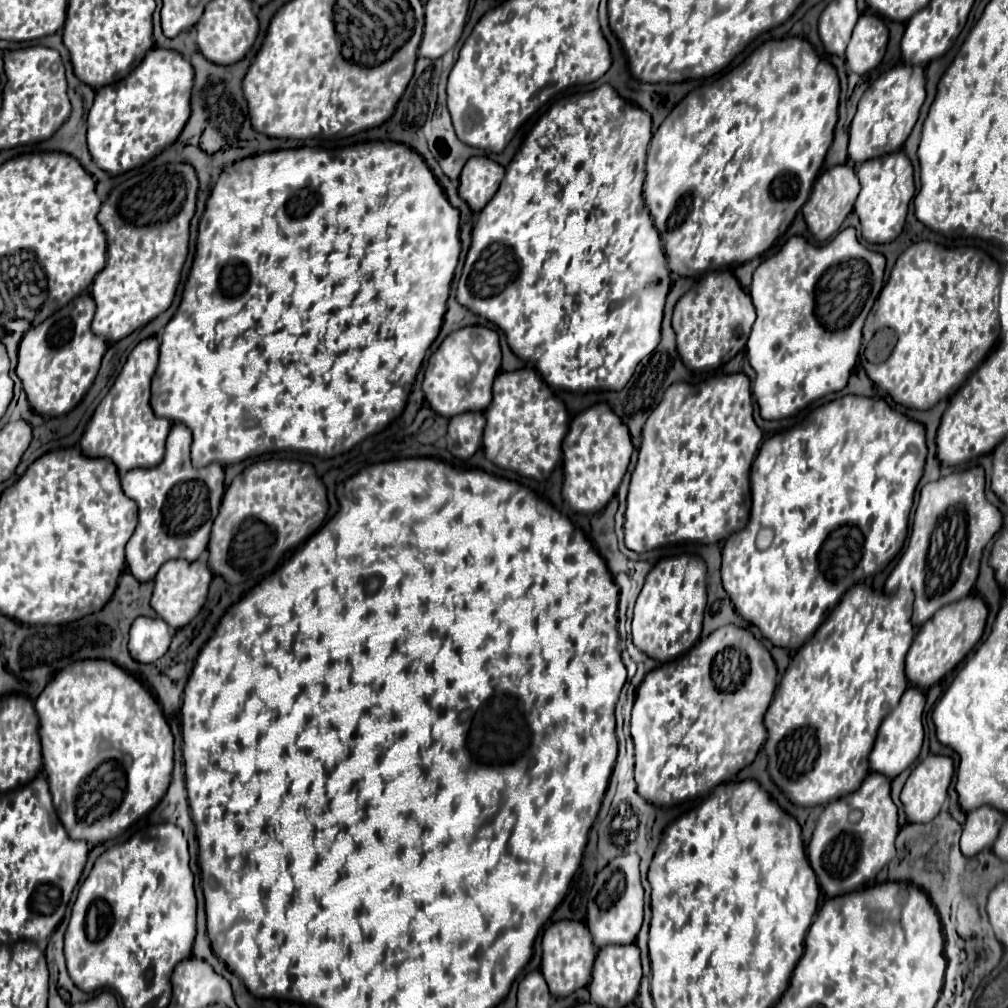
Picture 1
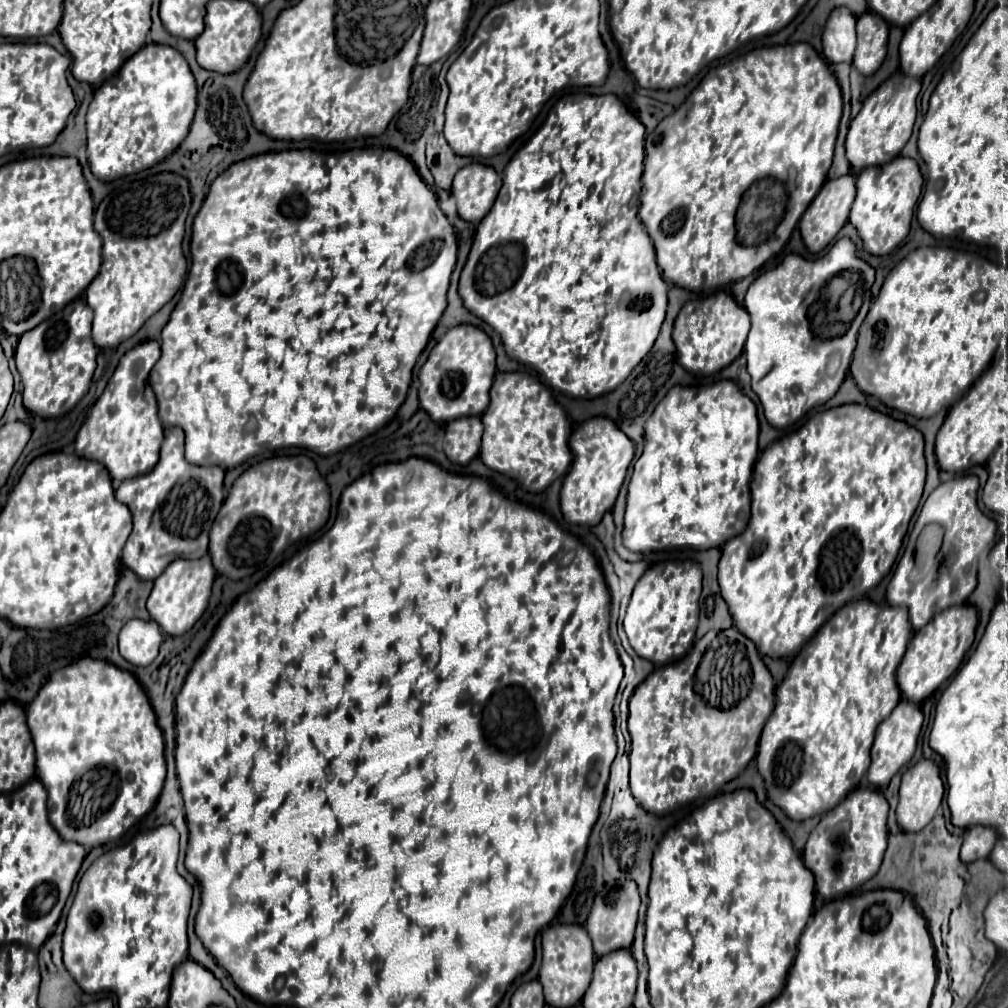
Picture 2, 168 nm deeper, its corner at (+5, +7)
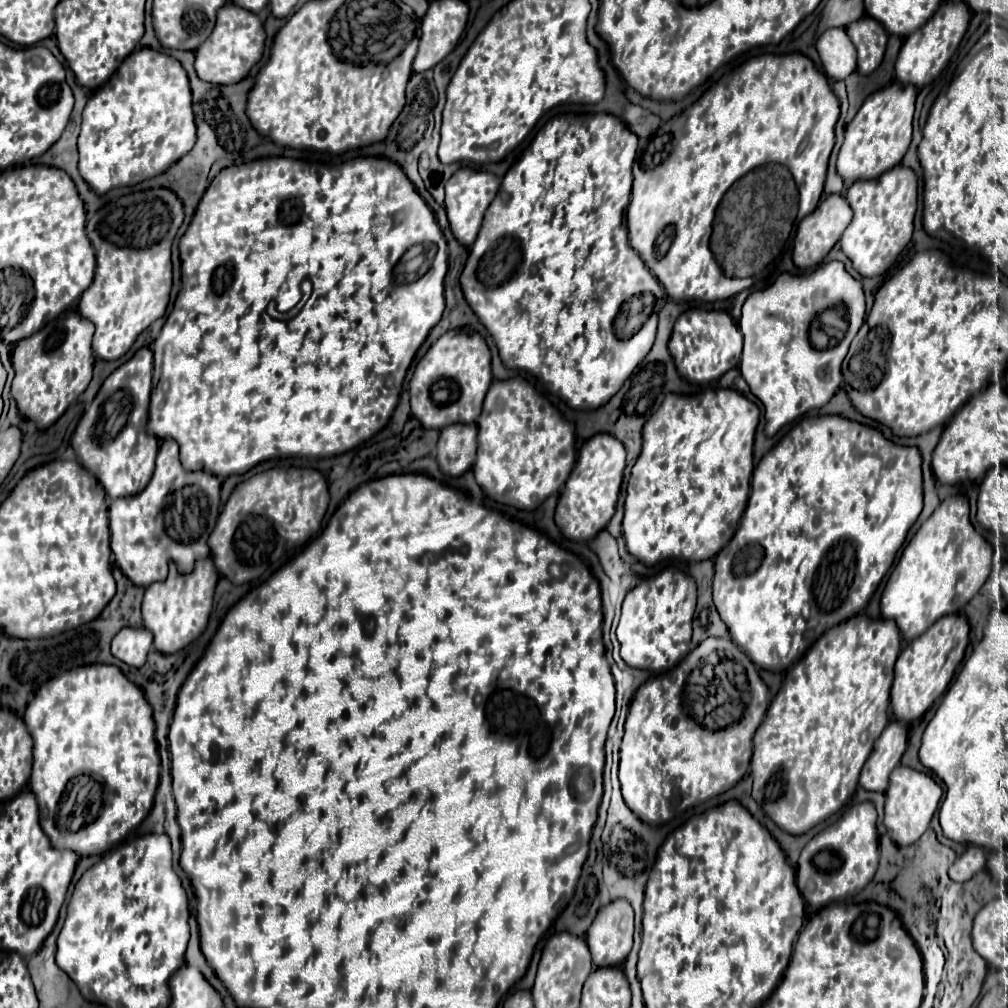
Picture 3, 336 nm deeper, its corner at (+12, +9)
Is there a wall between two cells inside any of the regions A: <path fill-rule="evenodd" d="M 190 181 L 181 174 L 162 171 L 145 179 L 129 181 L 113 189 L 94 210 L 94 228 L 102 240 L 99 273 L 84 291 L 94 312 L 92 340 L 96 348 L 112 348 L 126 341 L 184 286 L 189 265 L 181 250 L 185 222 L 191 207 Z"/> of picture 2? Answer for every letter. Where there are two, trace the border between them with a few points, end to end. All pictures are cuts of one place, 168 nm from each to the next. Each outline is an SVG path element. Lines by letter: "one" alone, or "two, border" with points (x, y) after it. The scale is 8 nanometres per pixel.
A: one

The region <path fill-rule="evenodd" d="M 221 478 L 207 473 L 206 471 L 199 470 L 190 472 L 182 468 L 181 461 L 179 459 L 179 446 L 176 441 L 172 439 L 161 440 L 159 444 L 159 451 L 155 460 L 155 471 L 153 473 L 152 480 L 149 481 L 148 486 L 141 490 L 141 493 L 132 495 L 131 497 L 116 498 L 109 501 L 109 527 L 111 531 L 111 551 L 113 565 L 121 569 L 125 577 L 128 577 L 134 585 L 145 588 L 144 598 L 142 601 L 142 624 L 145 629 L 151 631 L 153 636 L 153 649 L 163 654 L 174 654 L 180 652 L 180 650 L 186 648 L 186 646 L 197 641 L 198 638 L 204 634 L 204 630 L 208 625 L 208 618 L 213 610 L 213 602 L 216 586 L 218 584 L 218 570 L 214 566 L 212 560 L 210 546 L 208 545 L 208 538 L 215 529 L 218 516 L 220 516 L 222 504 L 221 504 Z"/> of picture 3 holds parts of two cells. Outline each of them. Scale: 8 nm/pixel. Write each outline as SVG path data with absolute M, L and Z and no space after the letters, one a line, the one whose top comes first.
M170 438L161 440L155 460L155 471L148 486L141 490L141 493L116 498L108 503L113 565L121 569L134 585L142 588L152 583L164 582L171 563L176 564L180 574L192 573L196 560L211 556L208 538L215 529L222 508L221 482L221 478L206 471L190 472L182 468L178 443Z
M212 556L196 560L192 573L180 574L177 566L171 563L164 582L152 583L145 587L142 601L142 624L151 631L153 649L163 654L174 654L197 641L204 634L208 618L213 610L218 570Z

